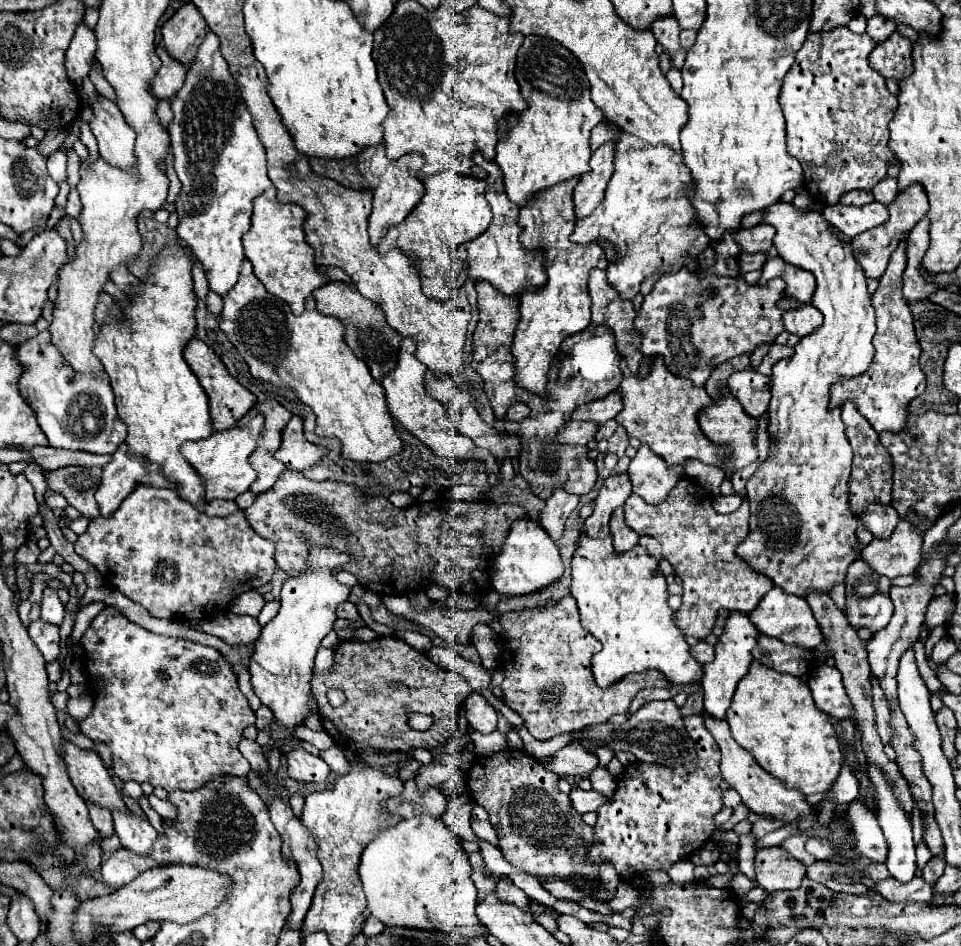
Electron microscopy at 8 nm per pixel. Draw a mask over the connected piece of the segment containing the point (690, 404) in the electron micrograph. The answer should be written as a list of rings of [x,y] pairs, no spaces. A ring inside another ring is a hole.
[[[659,356],[651,360],[651,368],[647,376],[633,374],[625,360],[621,362],[623,382],[619,386],[619,394],[623,400],[623,410],[615,416],[617,424],[627,430],[629,436],[637,438],[641,444],[647,444],[657,456],[661,456],[667,466],[683,464],[685,458],[701,460],[703,464],[719,466],[723,464],[723,456],[727,456],[725,448],[717,448],[711,440],[705,438],[705,434],[699,428],[697,412],[711,404],[711,398],[703,386],[695,386],[689,380],[683,380],[671,372],[667,372],[667,366]]]

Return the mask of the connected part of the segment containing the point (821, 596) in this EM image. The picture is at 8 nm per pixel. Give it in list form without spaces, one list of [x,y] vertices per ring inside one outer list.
[[[807,592],[805,600],[809,602],[811,610],[813,610],[813,616],[815,620],[819,622],[821,626],[821,632],[823,636],[829,640],[829,648],[833,652],[833,658],[835,658],[835,666],[839,668],[839,672],[843,674],[843,684],[847,688],[847,694],[851,698],[851,704],[855,708],[855,720],[857,724],[861,726],[861,738],[863,738],[863,750],[867,754],[867,760],[879,764],[889,776],[891,780],[897,784],[897,798],[901,802],[901,806],[905,808],[905,812],[913,812],[913,800],[911,800],[911,794],[909,794],[909,788],[903,780],[903,776],[899,774],[899,768],[895,762],[891,762],[885,752],[883,752],[883,744],[881,744],[881,738],[877,736],[875,728],[873,728],[873,722],[875,722],[875,712],[873,712],[873,706],[871,706],[871,682],[869,682],[869,664],[867,664],[867,650],[863,648],[865,644],[859,640],[857,636],[857,630],[847,622],[845,614],[835,606],[835,602],[831,600],[831,596],[827,592]]]

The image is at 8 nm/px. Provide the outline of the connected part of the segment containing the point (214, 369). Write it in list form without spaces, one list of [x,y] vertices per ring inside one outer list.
[[[195,336],[187,342],[185,350],[183,350],[183,356],[185,356],[185,362],[189,364],[189,368],[193,370],[193,374],[199,378],[201,386],[205,388],[207,396],[209,396],[209,404],[211,404],[211,418],[215,422],[215,430],[221,432],[221,430],[227,430],[231,426],[237,424],[237,420],[241,416],[245,416],[253,404],[257,402],[257,396],[253,392],[249,392],[247,388],[243,388],[239,384],[239,380],[235,380],[225,364],[219,360],[219,356],[215,356],[215,352],[205,344],[205,342],[199,342]]]

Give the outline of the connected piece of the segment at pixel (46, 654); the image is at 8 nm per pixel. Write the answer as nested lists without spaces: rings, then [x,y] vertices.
[[[35,620],[29,624],[29,636],[35,646],[41,650],[45,662],[53,662],[59,656],[59,628],[47,624],[43,620]]]

